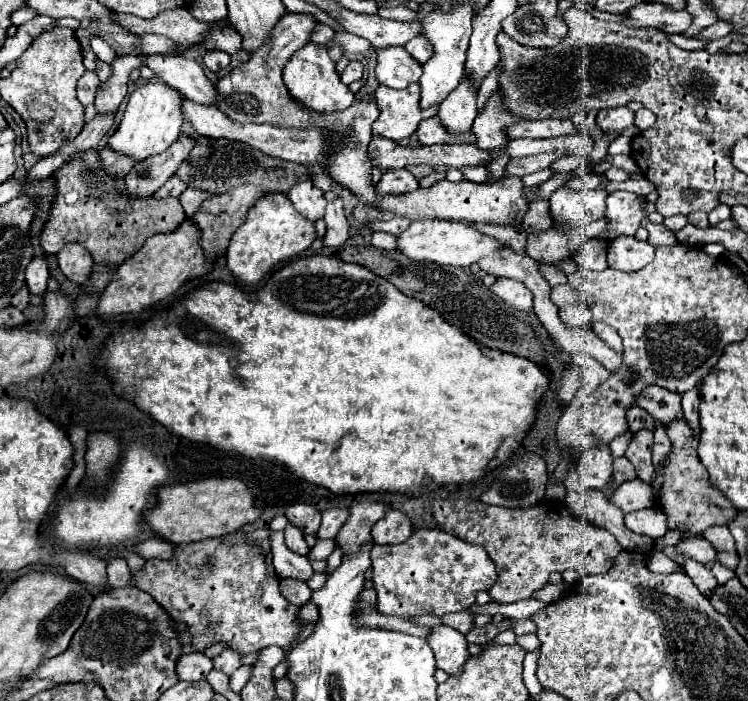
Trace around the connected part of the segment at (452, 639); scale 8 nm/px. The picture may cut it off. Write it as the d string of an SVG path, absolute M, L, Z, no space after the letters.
M433 626L431 636L427 636L427 644L435 652L437 668L449 672L451 676L461 672L461 666L469 656L467 640L461 632L451 626Z

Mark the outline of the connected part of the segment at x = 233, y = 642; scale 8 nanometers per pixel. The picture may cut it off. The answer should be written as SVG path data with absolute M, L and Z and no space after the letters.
M237 532L237 534L233 534L233 536L219 538L219 540L203 540L203 542L179 544L179 546L175 546L173 558L169 558L169 560L157 560L157 558L155 558L155 560L147 560L147 564L145 564L139 572L133 574L133 584L135 584L139 590L151 594L151 596L167 610L167 614L169 614L173 620L185 622L185 624L189 626L189 632L193 634L193 646L195 646L197 652L203 652L205 648L209 648L209 646L215 644L215 642L227 642L231 650L237 650L237 652L241 652L241 654L249 654L249 652L253 652L253 650L263 650L263 648L273 646L273 644L275 644L275 646L281 646L281 648L287 648L289 642L295 640L297 634L301 632L299 626L297 626L297 610L299 610L299 606L289 604L289 602L281 596L281 592L279 592L279 580L277 580L275 576L267 576L265 558L261 556L261 552L259 552L257 548L251 548L251 546L243 540L243 534L241 534L241 532Z

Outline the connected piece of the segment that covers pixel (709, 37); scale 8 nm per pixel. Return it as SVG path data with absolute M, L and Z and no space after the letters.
M715 22L715 24L711 24L711 26L707 26L707 28L703 28L697 36L693 36L695 40L703 40L703 42L713 42L713 40L717 40L717 38L721 38L721 36L727 36L731 32L731 24L727 24L727 22Z

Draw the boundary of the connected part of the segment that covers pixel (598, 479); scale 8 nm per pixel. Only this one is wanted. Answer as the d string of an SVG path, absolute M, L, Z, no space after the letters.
M603 444L603 448L591 448L585 454L585 466L581 466L581 484L599 490L605 486L611 474L613 456L609 452L609 444Z

